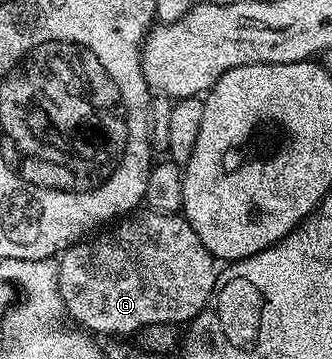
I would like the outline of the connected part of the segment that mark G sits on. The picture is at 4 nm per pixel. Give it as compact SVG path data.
M141 210L110 228L113 229L72 244L58 259L58 288L70 319L72 316L76 325L94 335L105 336L133 336L145 326L178 325L194 320L206 307L219 270L214 256L186 220L177 214Z

